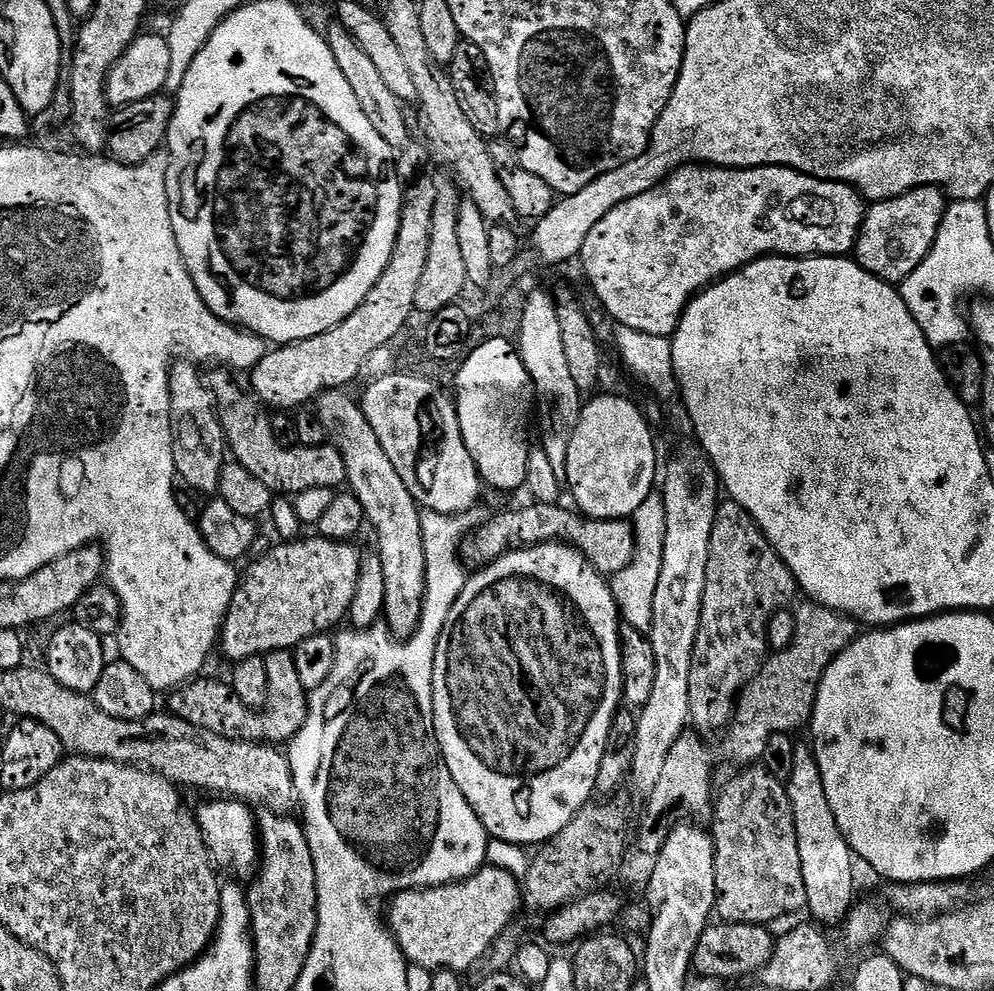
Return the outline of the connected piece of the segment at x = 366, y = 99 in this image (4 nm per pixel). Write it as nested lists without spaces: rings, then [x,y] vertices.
[[[332,22],[328,32],[326,31],[326,39],[334,54],[334,62],[338,62],[342,74],[346,74],[346,82],[350,82],[350,90],[354,90],[354,98],[358,98],[358,106],[362,106],[366,118],[370,118],[370,122],[374,125],[374,130],[378,130],[378,134],[382,134],[382,138],[392,148],[392,159],[396,162],[396,172],[402,178],[412,175],[415,177],[424,152],[420,149],[419,142],[412,137],[411,130],[408,129],[408,120],[404,117],[405,105],[386,87],[386,82],[378,75],[374,62],[362,51],[362,46],[358,46],[358,42],[350,38],[346,26],[342,26],[339,22]]]

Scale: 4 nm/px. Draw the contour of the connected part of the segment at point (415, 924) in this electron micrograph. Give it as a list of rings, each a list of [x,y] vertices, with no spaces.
[[[485,866],[476,871],[472,876],[467,876],[464,880],[458,880],[451,884],[440,884],[437,888],[413,888],[410,892],[399,892],[397,896],[393,896],[386,908],[386,923],[391,931],[393,938],[396,939],[396,944],[400,947],[400,955],[408,964],[417,964],[423,968],[439,970],[448,968],[452,972],[467,974],[472,967],[479,965],[484,957],[488,955],[492,948],[492,943],[509,929],[512,918],[516,914],[516,910],[520,910],[522,906],[522,884],[517,877],[510,875],[501,868]]]

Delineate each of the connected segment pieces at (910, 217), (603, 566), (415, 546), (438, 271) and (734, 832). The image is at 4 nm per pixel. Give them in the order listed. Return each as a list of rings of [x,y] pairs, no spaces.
[[[915,188],[889,200],[877,200],[864,213],[864,221],[856,239],[854,259],[879,280],[896,286],[918,269],[934,246],[942,224],[946,197],[941,188]]]
[[[532,502],[529,505],[529,508],[520,508],[517,512],[500,512],[489,524],[481,523],[469,532],[460,541],[461,564],[472,570],[479,570],[488,567],[507,552],[559,542],[577,548],[592,563],[594,570],[605,578],[616,576],[622,570],[626,570],[626,566],[630,566],[636,549],[636,535],[627,519],[594,520],[571,507],[563,508],[563,503],[560,502]]]
[[[344,390],[323,392],[314,401],[314,411],[322,426],[326,426],[331,447],[342,454],[347,487],[362,502],[367,523],[376,531],[378,555],[386,578],[383,623],[397,641],[408,640],[418,630],[424,609],[426,550],[420,521],[422,509],[410,490],[406,490],[406,482],[394,470],[386,450],[382,450],[382,442],[378,442],[378,434],[374,434],[363,407],[348,394]]]
[[[451,175],[431,177],[434,182],[434,222],[430,222],[430,254],[426,258],[426,271],[418,282],[414,297],[414,306],[419,315],[431,318],[438,310],[457,303],[464,288],[469,287],[466,265],[462,259],[462,250],[458,243],[458,210],[462,199],[461,189]]]
[[[748,766],[740,772],[724,789],[719,789],[712,809],[710,835],[714,842],[714,874],[716,875],[716,906],[715,915],[725,924],[763,924],[772,926],[775,920],[783,916],[792,916],[806,905],[806,882],[802,880],[802,858],[798,858],[798,834],[794,830],[794,810],[790,806],[790,798],[785,781],[774,778],[762,766]]]

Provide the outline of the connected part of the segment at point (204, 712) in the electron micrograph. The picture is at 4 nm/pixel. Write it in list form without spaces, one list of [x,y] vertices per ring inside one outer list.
[[[269,652],[264,656],[266,662],[266,682],[268,683],[268,697],[264,707],[257,710],[246,706],[238,694],[234,694],[231,683],[220,680],[200,680],[193,679],[191,682],[175,689],[168,700],[167,711],[171,715],[182,718],[202,730],[210,730],[210,734],[218,734],[222,738],[231,740],[248,740],[251,744],[271,744],[273,746],[284,746],[295,738],[302,730],[302,726],[308,717],[308,705],[310,703],[310,693],[302,686],[298,679],[298,666],[294,666],[292,652]]]

